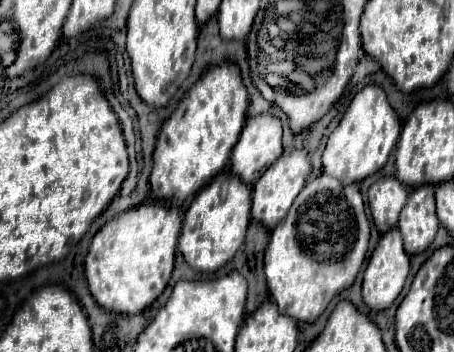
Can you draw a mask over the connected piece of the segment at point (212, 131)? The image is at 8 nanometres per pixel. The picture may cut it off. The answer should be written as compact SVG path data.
M222 62L208 68L160 128L152 154L152 196L158 200L186 200L206 186L206 182L210 182L226 166L230 152L240 138L246 120L246 108L248 92L242 84L238 66L232 62Z

